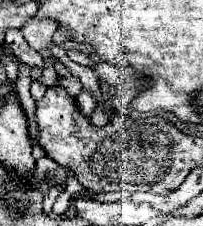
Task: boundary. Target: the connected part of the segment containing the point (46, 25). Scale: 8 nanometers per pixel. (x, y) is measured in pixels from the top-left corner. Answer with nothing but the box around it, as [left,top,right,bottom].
[23,17,57,51]

